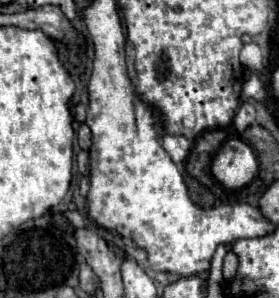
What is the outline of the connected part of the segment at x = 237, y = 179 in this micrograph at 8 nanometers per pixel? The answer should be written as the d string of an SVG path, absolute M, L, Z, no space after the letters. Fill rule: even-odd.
M226 138L212 162L212 174L226 188L242 188L252 182L258 172L258 160L254 150L242 144L242 162L232 162L232 138Z

